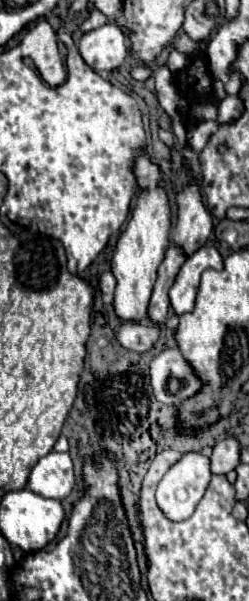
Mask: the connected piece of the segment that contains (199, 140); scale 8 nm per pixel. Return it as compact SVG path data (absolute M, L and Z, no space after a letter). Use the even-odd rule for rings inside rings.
M207 120L207 122L199 124L199 126L189 128L189 130L187 130L187 146L189 146L191 150L195 150L195 152L203 150L203 146L205 146L207 140L209 140L209 136L215 134L217 128L219 128L219 124L213 122L213 120Z

